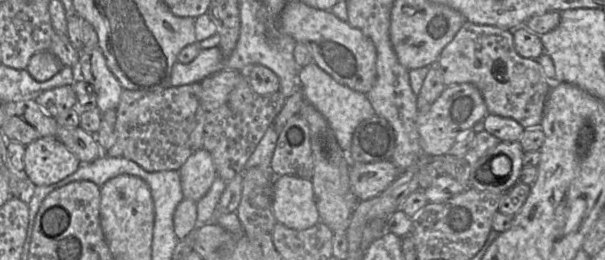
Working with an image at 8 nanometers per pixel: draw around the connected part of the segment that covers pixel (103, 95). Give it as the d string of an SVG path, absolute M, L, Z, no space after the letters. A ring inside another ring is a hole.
M97 46L82 47L79 51L78 75L90 83L96 93L96 107L103 113L116 109L123 88L106 65L105 57Z

